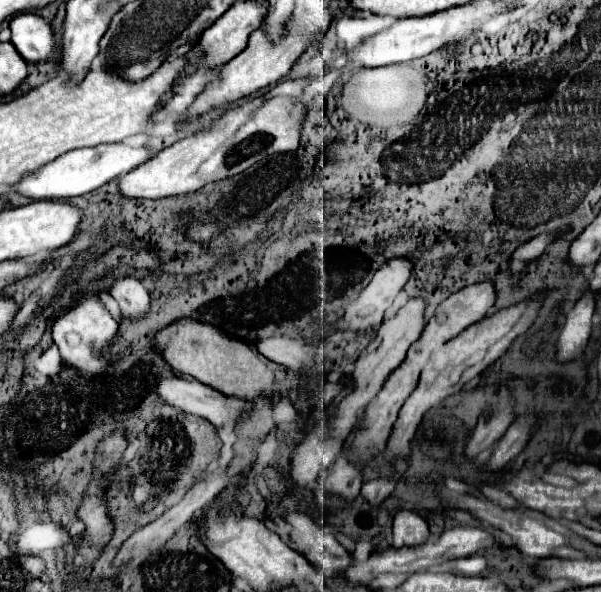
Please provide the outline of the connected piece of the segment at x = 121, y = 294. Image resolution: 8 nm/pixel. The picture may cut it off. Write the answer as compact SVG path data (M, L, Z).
M134 276L114 280L114 284L110 286L110 294L116 298L122 316L126 318L142 318L150 308L150 294Z

